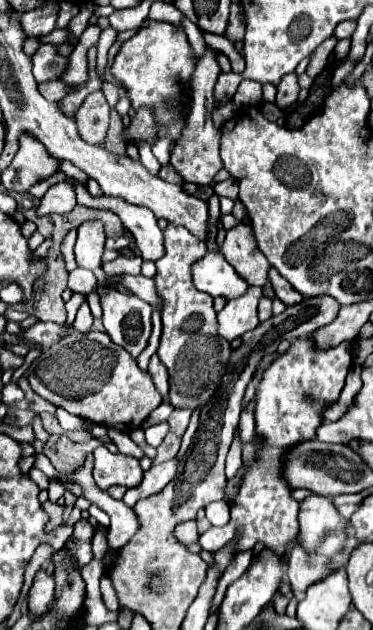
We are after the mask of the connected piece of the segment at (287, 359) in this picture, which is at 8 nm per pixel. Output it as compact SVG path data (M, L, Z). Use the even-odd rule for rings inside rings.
M300 339L292 343L292 347L282 353L264 373L262 379L256 385L256 407L254 407L254 417L256 417L256 435L260 437L260 447L248 465L248 471L242 477L238 495L230 501L230 521L224 527L210 527L200 535L200 547L204 551L216 553L224 549L226 545L234 543L234 553L250 551L254 545L260 541L264 543L266 549L270 549L276 555L286 555L288 545L296 541L298 537L298 509L300 503L292 497L292 489L284 479L284 463L286 463L286 451L290 451L294 445L302 441L314 441L316 439L316 429L322 423L322 415L328 409L330 403L334 403L344 387L344 379L352 367L352 353L350 353L350 343L342 343L330 351L314 351L310 347L310 339Z

